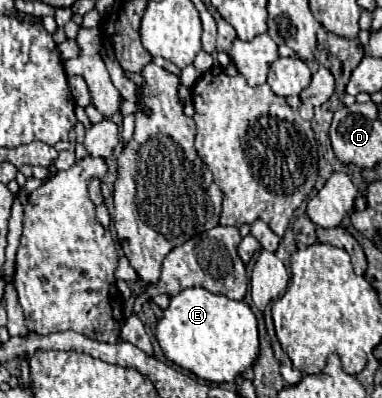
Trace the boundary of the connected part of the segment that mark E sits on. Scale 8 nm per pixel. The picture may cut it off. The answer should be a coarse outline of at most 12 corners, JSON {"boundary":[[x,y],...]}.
{"boundary":[[171,298],[157,340],[173,364],[233,382],[259,354],[245,302]]}

